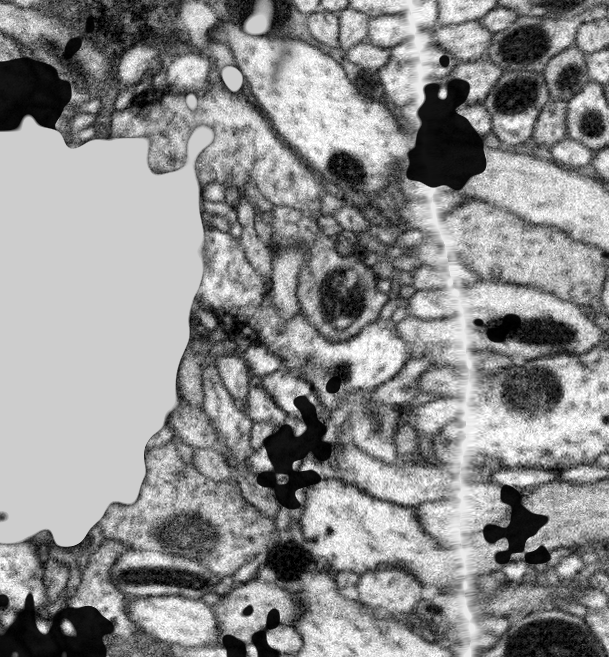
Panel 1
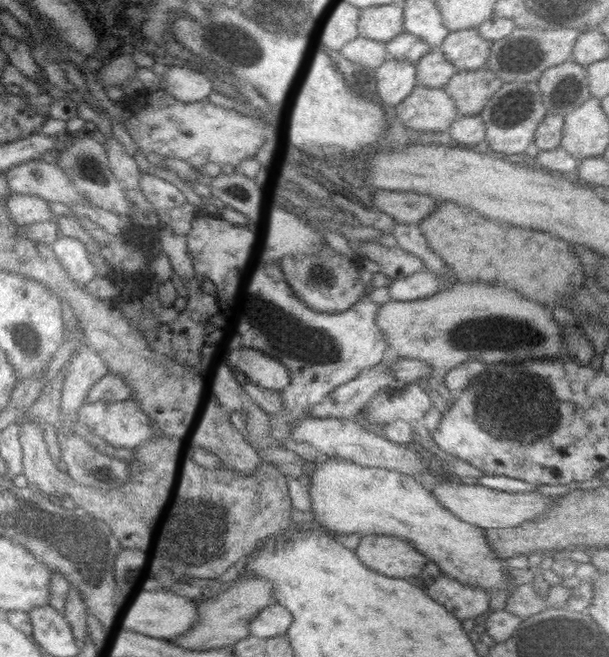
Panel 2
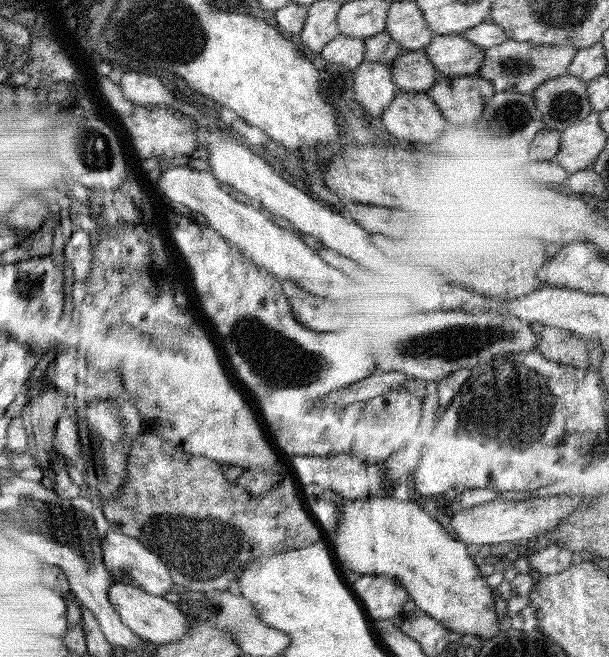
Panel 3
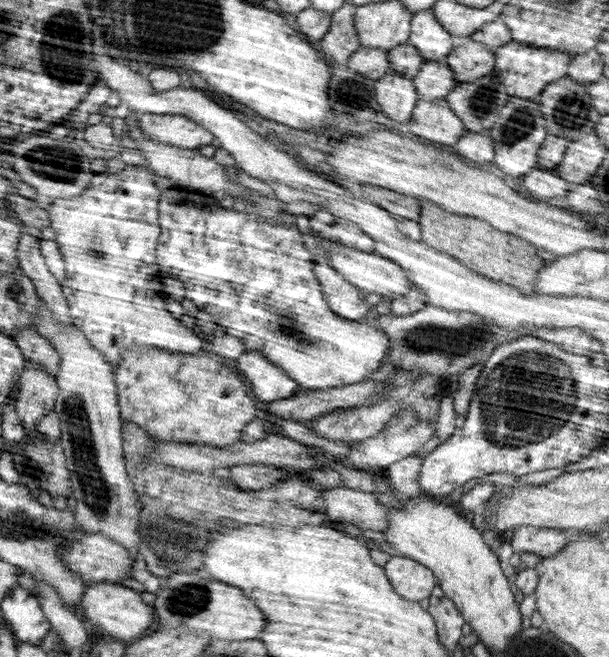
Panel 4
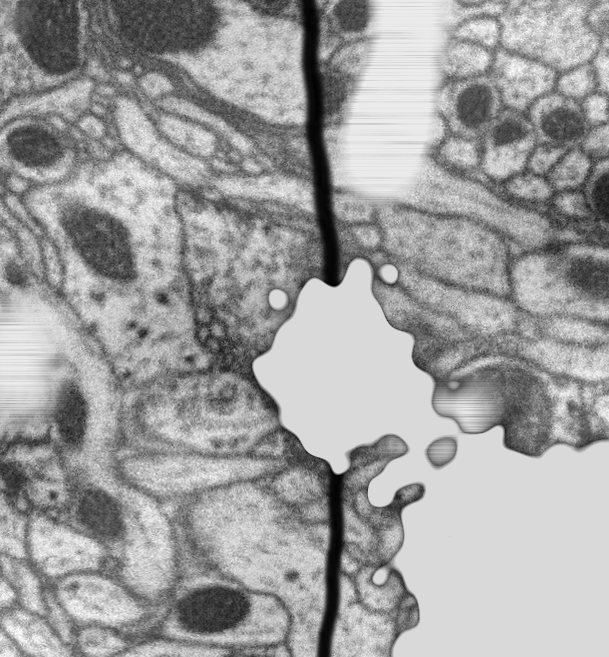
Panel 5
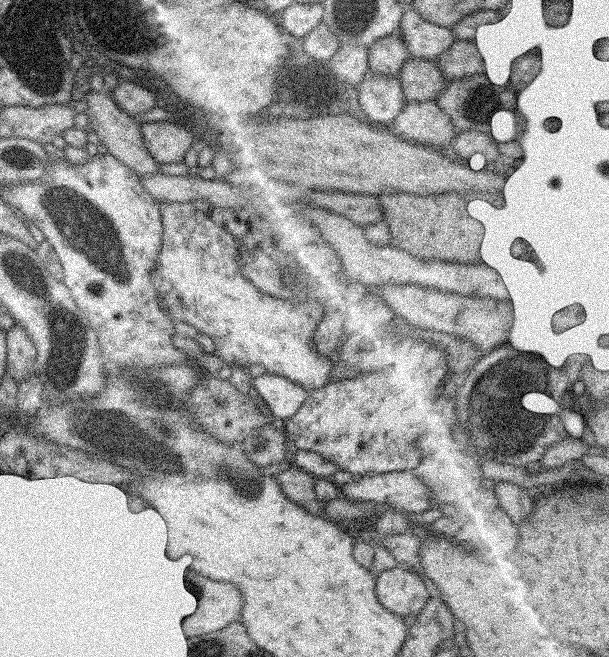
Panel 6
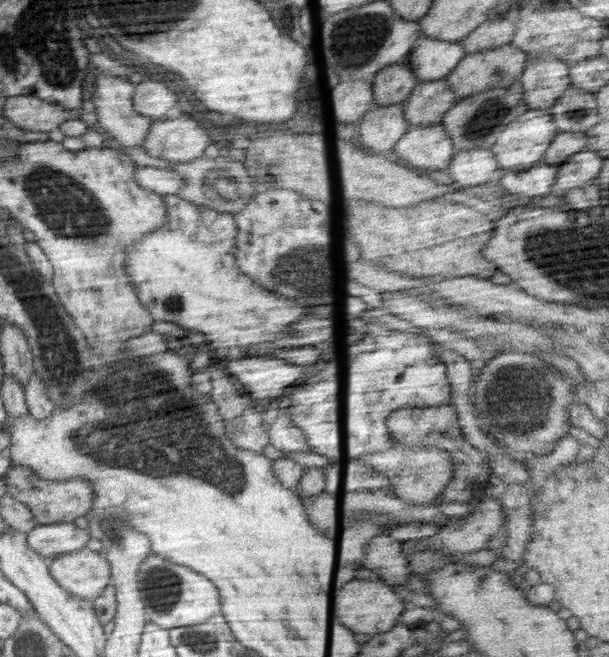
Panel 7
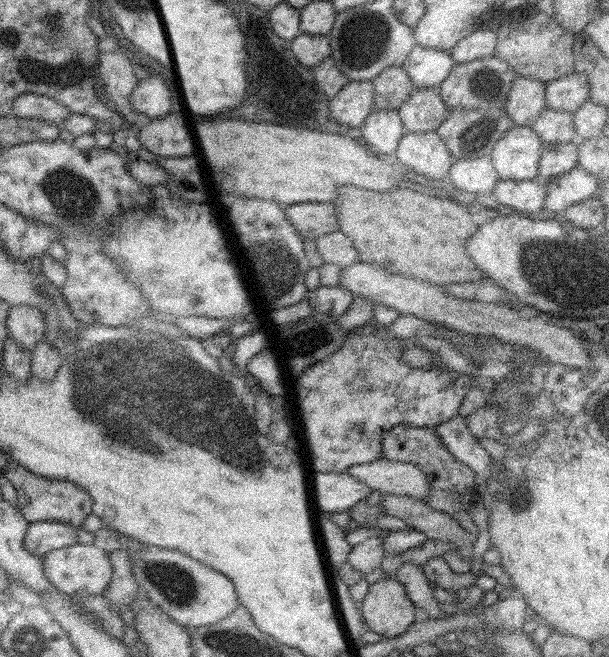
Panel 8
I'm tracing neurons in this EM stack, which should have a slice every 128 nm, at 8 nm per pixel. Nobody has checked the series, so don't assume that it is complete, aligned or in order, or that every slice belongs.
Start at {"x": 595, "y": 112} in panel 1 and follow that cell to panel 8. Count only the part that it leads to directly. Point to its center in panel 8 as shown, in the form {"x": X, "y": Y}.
{"x": 561, "y": 192}

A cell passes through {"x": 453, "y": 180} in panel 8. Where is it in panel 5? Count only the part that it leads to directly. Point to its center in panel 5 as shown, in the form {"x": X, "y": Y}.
{"x": 463, "y": 153}

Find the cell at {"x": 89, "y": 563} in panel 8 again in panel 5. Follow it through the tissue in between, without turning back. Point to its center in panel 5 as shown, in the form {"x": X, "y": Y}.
{"x": 92, "y": 600}

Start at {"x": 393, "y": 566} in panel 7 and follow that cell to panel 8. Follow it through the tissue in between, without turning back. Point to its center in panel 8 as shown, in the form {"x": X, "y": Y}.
{"x": 418, "y": 588}

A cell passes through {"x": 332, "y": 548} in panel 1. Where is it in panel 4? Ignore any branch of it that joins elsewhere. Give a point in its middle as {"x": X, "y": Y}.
{"x": 476, "y": 583}

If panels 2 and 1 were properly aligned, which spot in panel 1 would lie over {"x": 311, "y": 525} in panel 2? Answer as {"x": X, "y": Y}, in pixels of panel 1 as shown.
{"x": 316, "y": 553}

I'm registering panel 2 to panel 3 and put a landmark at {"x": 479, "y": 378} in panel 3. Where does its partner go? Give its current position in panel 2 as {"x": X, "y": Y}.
{"x": 485, "y": 375}

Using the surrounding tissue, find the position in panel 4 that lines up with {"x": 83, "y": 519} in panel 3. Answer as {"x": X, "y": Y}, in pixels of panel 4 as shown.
{"x": 73, "y": 527}

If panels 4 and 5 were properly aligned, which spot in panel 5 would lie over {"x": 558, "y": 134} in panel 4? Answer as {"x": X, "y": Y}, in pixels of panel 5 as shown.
{"x": 549, "y": 138}

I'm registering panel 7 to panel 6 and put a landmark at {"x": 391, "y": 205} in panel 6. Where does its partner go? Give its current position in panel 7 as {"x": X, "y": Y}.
{"x": 376, "y": 221}

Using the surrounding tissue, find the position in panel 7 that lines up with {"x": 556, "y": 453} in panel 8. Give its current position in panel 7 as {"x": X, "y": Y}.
{"x": 574, "y": 449}

